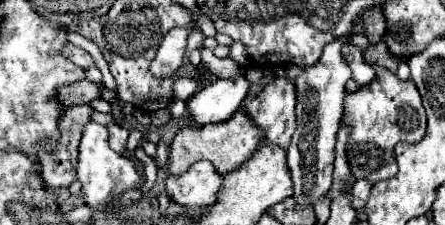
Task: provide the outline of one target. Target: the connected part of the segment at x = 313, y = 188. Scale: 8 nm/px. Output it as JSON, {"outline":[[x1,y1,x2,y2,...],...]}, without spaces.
{"outline":[[358,19,354,23,354,29,350,35,338,37,332,43,324,47,324,53,320,61,306,69,300,77,296,77,296,89,298,89,298,103,296,103,296,115,298,115,298,129,292,137,292,143,288,147,288,165,294,181,294,199,298,205,314,205,320,199,326,197,330,183,332,183,332,163,334,163,334,139,336,131,340,127,340,119,344,113,344,97,346,97,346,81,352,77,350,65,346,63,342,49,352,41,352,35,364,35,364,21]]}

